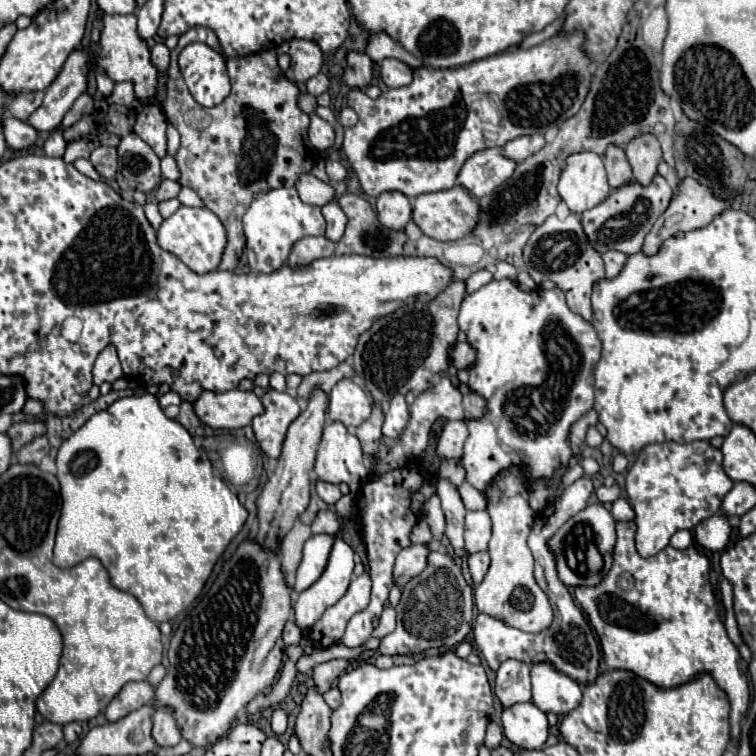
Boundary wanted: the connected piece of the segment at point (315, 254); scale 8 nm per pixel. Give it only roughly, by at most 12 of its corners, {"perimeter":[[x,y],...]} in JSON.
{"perimeter":[[307,236],[295,244],[287,264],[309,266],[333,256],[325,236]]}

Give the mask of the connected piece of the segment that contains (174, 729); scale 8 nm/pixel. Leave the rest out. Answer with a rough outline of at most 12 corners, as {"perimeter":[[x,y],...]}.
{"perimeter":[[169,706],[153,714],[153,738],[159,746],[181,740]]}

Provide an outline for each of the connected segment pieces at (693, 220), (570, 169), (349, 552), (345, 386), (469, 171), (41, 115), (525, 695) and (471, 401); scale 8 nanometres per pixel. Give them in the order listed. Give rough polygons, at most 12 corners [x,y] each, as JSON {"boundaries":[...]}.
{"boundaries":[[[683,180],[669,208],[647,234],[641,252],[707,226],[727,210],[695,180]],[[571,156],[559,194],[573,214],[607,200],[603,158]],[[337,538],[325,572],[295,602],[303,632],[347,592],[353,548]],[[343,378],[329,394],[327,416],[357,428],[371,414],[365,390]],[[501,148],[475,152],[459,184],[483,198],[511,178],[519,162]],[[83,50],[67,58],[43,104],[27,120],[51,132],[87,88]],[[505,660],[495,696],[503,708],[531,700],[529,666]],[[475,392],[463,398],[465,418],[479,418],[485,412],[485,400]]]}

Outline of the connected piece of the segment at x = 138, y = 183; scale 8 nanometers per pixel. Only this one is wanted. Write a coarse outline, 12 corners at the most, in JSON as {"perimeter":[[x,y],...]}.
{"perimeter":[[137,134],[121,138],[121,190],[149,194],[163,180],[159,158]]}

